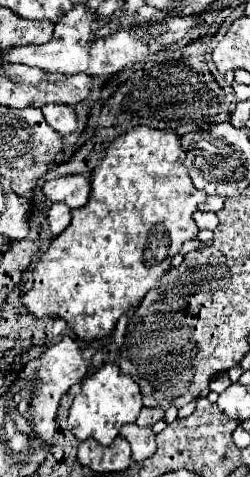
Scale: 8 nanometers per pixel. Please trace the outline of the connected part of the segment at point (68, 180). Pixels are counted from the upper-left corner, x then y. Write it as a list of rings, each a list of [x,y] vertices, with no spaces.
[[[74,174],[74,176],[62,176],[56,180],[48,180],[42,186],[42,192],[52,202],[64,202],[70,208],[80,208],[88,202],[90,194],[90,176],[88,174]]]

